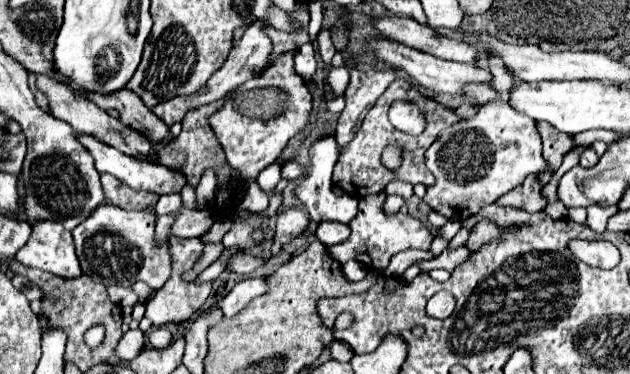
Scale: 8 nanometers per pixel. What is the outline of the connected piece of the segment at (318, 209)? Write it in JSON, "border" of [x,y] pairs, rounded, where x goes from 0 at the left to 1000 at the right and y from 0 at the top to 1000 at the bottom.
{"border":[[[513,364],[506,374],[500,374],[490,396],[490,417],[494,417],[494,444],[490,455],[484,460],[481,481],[475,487],[475,497],[468,497],[465,519],[468,529],[475,529],[494,588],[535,588],[535,594],[551,594],[551,588],[560,588],[563,572],[567,572],[567,535],[563,529],[554,529],[554,524],[535,524],[525,513],[525,460],[529,460],[529,444],[538,422],[538,385],[532,374],[532,364]]]}

